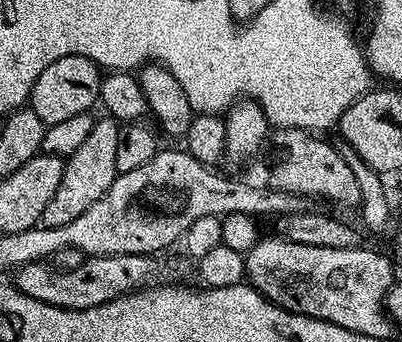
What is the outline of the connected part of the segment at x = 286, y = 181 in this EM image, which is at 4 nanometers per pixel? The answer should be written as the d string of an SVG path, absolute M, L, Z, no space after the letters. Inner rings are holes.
M279 129L272 138L274 154L278 157L278 163L274 166L272 185L284 192L305 194L315 199L331 198L342 206L357 207L362 197L360 184L356 184L356 176L352 176L352 168L344 164L344 156L340 156L337 145L329 146L322 138L325 137L315 136L304 130Z

